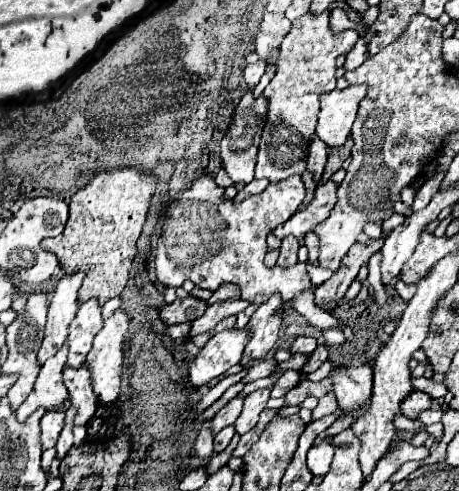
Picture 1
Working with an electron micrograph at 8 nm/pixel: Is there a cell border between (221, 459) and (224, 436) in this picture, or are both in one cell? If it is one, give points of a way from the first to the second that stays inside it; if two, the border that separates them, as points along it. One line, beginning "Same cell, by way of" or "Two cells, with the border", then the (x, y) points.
Two cells, with the border (214, 454), (218, 454), (224, 451), (225, 448), (229, 445), (229, 443), (232, 441), (236, 432)

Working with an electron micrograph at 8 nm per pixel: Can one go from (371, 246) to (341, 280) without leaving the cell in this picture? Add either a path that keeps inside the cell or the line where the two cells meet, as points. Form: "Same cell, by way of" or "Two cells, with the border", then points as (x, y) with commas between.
Same cell, by way of (348, 273)

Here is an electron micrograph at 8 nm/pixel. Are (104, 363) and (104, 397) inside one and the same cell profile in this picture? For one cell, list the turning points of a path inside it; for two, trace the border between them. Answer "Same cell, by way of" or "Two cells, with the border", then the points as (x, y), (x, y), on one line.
Same cell, by way of (106, 380)

